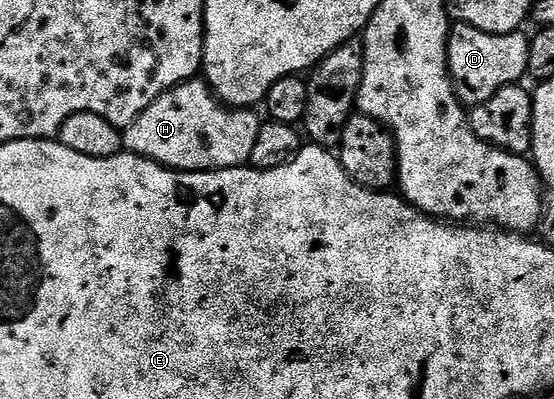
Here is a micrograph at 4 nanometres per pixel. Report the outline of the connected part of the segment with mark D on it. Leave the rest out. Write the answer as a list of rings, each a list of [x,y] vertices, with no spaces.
[[[455,22],[447,36],[447,71],[451,74],[451,83],[459,101],[467,108],[485,104],[485,100],[501,92],[501,88],[522,83],[523,77],[526,79],[529,74],[530,47],[531,38],[523,32],[490,34],[464,22]]]

